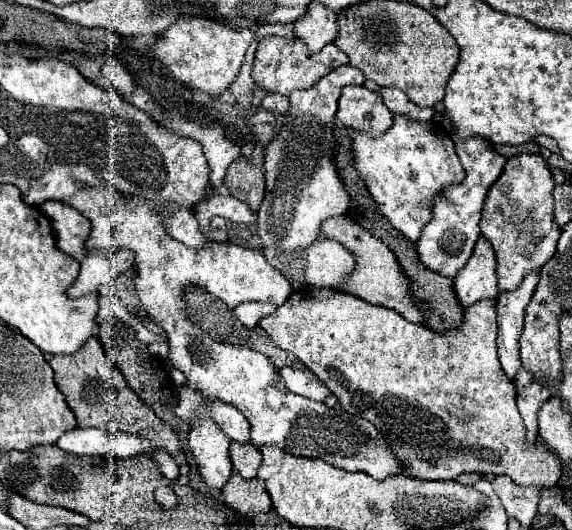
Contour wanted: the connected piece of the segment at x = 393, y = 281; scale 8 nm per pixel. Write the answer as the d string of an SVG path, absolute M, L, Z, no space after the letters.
M342 214L336 218L328 218L322 222L322 234L338 240L340 244L344 244L356 258L356 268L352 272L350 282L342 288L344 292L362 298L368 304L376 304L376 306L384 306L390 310L396 310L398 314L402 314L408 322L414 324L424 324L424 314L414 306L412 300L412 288L410 288L410 280L408 276L402 272L396 256L392 254L392 250L380 242L378 238L374 238L370 232L366 232L362 226L358 226L350 216Z

